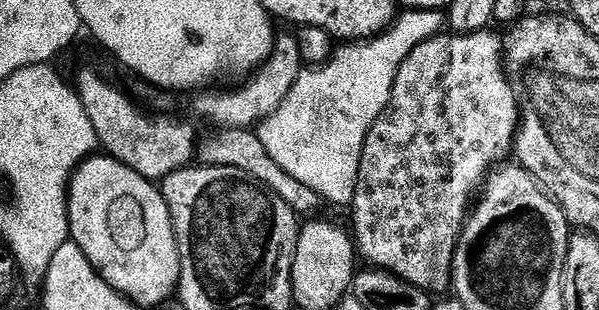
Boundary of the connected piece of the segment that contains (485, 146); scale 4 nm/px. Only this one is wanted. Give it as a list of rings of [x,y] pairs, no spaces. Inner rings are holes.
[[[492,30],[431,36],[426,42],[422,42],[422,46],[414,46],[414,50],[410,50],[406,62],[402,62],[394,78],[394,90],[390,94],[390,102],[386,110],[382,110],[382,114],[368,131],[366,142],[362,146],[358,182],[350,205],[350,211],[352,211],[350,232],[354,237],[359,259],[373,269],[392,272],[398,278],[420,287],[426,293],[437,294],[436,292],[444,291],[447,293],[452,286],[452,255],[456,253],[456,241],[460,239],[460,232],[464,228],[464,221],[468,219],[474,197],[481,191],[482,185],[487,181],[493,169],[513,155],[519,123],[520,101],[509,73],[506,71],[504,40],[496,37]]]

